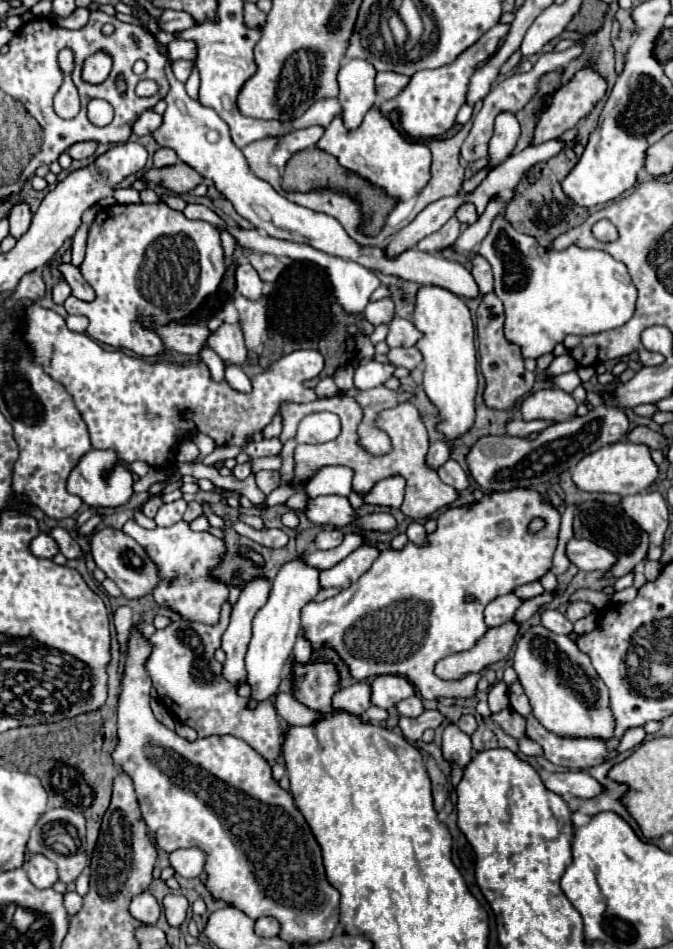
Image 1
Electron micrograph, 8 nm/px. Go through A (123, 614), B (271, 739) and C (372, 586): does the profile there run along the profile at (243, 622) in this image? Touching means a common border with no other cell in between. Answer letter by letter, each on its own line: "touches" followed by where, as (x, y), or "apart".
A: apart
B: touches (226, 626)
C: apart

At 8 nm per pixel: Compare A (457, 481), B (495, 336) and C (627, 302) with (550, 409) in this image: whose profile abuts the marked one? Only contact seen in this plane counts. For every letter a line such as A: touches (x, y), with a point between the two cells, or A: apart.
A: apart
B: touches (523, 398)
C: apart

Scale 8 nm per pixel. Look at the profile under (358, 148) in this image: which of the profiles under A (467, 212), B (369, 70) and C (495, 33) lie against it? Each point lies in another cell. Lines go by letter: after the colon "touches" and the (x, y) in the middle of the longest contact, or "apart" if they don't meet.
A: apart
B: touches (360, 122)
C: touches (413, 138)

